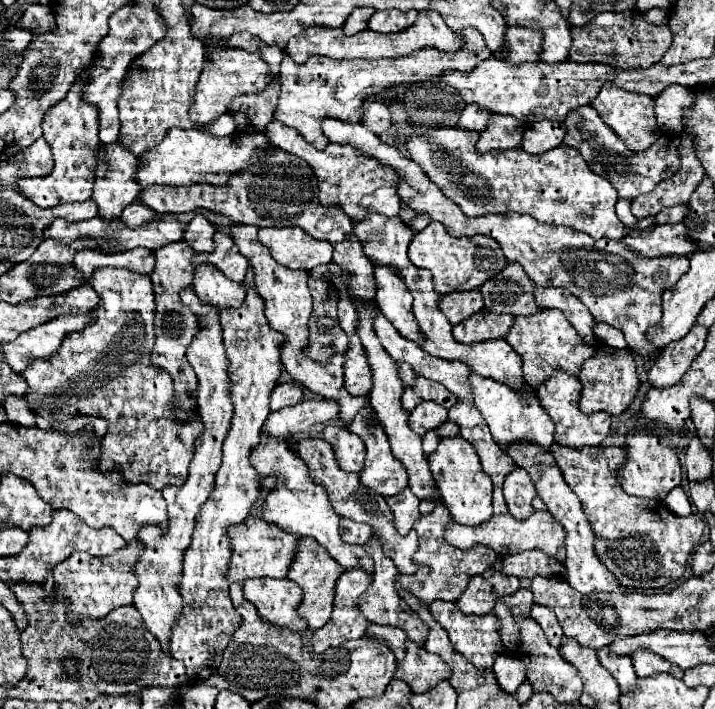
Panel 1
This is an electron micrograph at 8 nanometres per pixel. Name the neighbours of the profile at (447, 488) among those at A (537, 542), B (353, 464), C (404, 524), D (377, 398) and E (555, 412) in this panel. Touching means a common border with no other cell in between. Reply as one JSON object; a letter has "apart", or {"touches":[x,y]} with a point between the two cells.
{"A":{"touches":[471,525]},"B":"apart","C":"apart","D":{"touches":[431,475]},"E":"apart"}

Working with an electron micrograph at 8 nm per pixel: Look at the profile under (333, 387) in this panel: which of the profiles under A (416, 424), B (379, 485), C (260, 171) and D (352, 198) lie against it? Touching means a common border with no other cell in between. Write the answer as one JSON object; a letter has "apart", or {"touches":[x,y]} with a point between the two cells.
{"A":"apart","B":{"touches":[355,415]},"C":{"touches":[247,223]},"D":"apart"}

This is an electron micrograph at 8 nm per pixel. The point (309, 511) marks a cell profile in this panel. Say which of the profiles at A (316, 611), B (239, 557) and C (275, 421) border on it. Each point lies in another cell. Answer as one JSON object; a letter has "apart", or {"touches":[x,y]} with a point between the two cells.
{"A":{"touches":[325,550]},"B":{"touches":[278,527]},"C":{"touches":[275,436]}}

